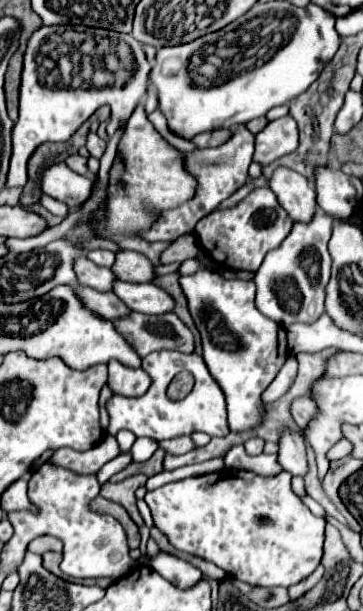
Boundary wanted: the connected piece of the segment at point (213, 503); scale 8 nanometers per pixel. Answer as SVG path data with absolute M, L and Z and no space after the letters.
M220 470L214 474L184 478L152 492L146 492L146 504L152 510L154 524L168 536L170 544L182 552L200 556L220 566L228 576L250 586L292 586L306 578L322 560L324 518L316 518L308 506L292 492L290 472L260 476L246 470Z

